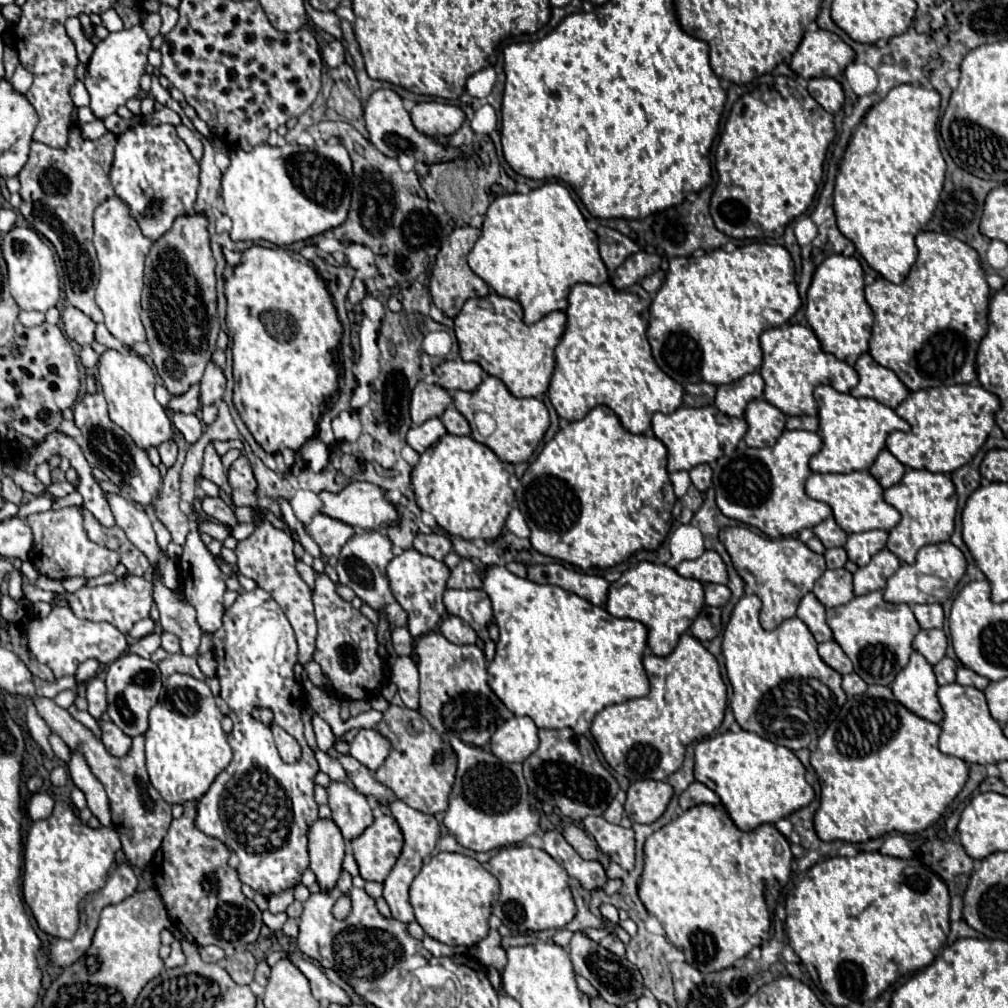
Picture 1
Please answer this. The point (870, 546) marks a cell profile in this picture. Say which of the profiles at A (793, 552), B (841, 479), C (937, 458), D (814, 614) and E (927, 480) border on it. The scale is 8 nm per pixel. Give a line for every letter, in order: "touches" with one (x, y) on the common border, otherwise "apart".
A: apart
B: touches (869, 530)
C: apart
D: apart
E: touches (887, 539)

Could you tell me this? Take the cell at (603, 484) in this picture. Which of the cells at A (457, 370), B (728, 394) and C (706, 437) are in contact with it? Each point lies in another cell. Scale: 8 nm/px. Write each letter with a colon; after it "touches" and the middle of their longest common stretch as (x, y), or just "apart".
A: apart
B: apart
C: touches (666, 450)

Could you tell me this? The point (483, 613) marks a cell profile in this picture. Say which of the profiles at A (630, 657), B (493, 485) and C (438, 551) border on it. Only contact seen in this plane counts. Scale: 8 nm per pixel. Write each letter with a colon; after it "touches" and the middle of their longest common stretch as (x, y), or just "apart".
A: touches (491, 602)
B: apart
C: apart

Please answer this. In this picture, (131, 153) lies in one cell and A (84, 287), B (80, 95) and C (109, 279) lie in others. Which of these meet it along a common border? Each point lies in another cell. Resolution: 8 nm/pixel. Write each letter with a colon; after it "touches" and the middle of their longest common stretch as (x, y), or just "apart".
A: touches (111, 166)
B: apart
C: touches (133, 217)

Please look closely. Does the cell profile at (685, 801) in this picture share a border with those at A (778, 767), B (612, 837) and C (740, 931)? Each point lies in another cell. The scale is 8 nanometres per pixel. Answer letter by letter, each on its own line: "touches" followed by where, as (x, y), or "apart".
A: touches (709, 788)
B: apart
C: touches (701, 804)

